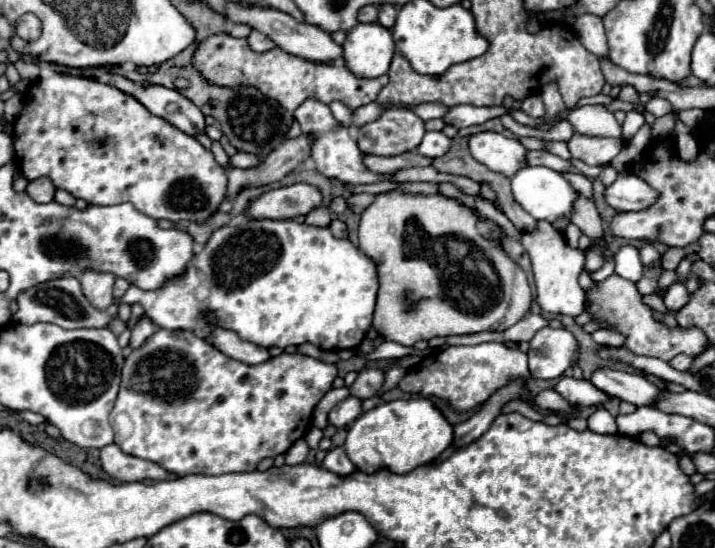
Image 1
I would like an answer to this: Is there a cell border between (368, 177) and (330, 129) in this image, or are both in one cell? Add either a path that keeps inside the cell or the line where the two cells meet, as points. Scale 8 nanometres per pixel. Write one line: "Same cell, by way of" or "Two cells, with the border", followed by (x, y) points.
Same cell, by way of (347, 171)

